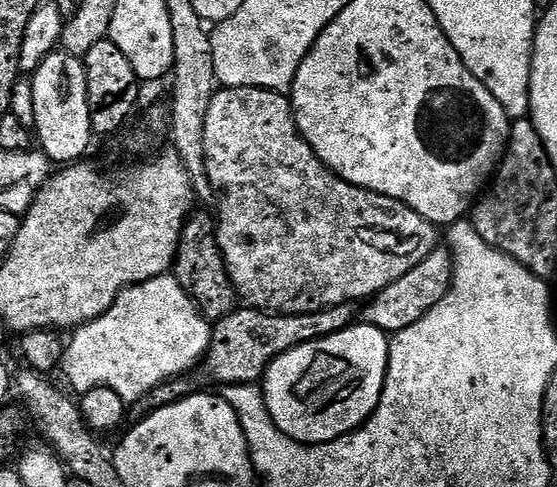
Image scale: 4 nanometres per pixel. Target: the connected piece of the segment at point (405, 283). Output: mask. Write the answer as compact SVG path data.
M444 244L434 246L422 262L407 272L407 276L399 276L395 284L387 284L387 288L364 303L364 325L374 326L385 335L392 336L403 328L411 328L411 324L419 324L419 320L423 320L423 316L427 316L427 312L431 312L431 308L435 308L443 296L447 296L449 287L453 285L453 256L454 251L448 250Z

